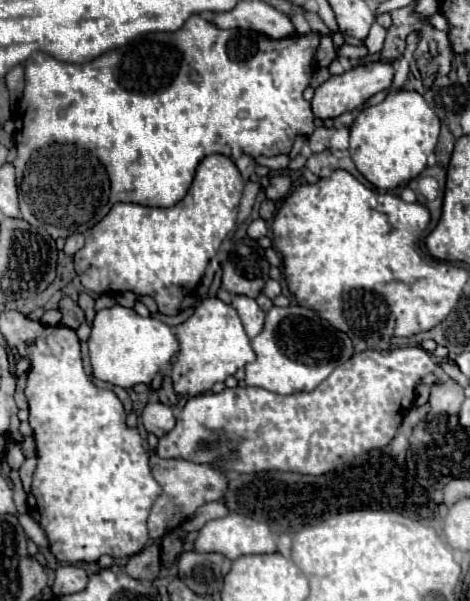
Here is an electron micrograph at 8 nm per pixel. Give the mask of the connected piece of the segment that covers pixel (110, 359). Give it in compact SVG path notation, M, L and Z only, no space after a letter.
M120 304L98 310L92 322L92 332L88 338L90 362L94 376L98 380L132 388L136 384L150 384L158 374L160 366L170 362L178 352L178 340L172 334L170 326L156 318L142 318L134 308L124 308Z

